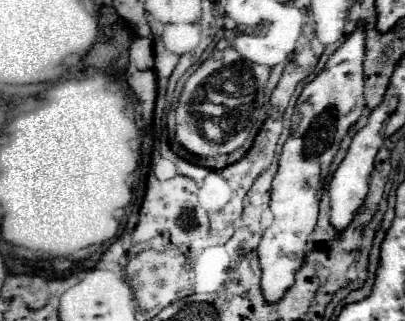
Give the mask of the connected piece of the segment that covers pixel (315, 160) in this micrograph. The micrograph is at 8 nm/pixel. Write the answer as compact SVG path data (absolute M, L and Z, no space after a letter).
M358 24L348 40L328 58L324 70L304 86L296 102L292 114L292 134L282 148L278 172L272 182L270 212L274 216L274 222L266 228L258 246L258 256L262 264L262 292L268 302L278 302L294 284L294 274L304 264L304 248L308 236L316 226L318 202L322 196L324 178L330 170L330 162L338 152L342 136L362 116L364 42L366 28L364 24Z

